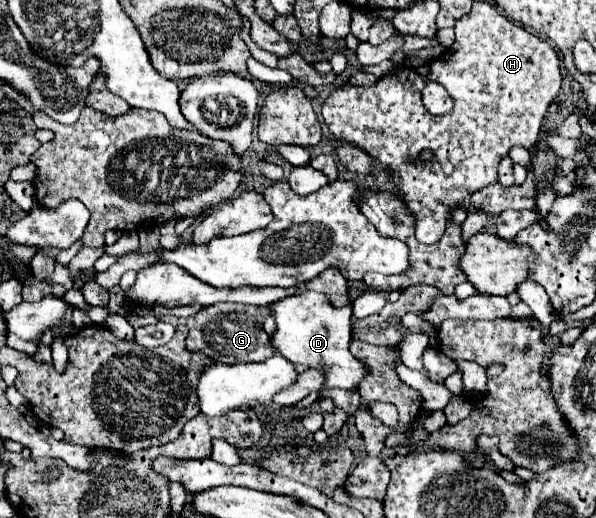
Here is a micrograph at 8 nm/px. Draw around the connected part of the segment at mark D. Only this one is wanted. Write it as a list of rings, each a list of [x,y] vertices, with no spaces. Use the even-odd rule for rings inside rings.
[[[305,290],[297,296],[287,296],[271,306],[273,318],[277,322],[277,332],[273,334],[273,346],[293,364],[303,364],[325,372],[323,388],[345,388],[357,390],[361,378],[367,378],[367,366],[357,360],[351,350],[351,306],[335,308],[323,292]]]

